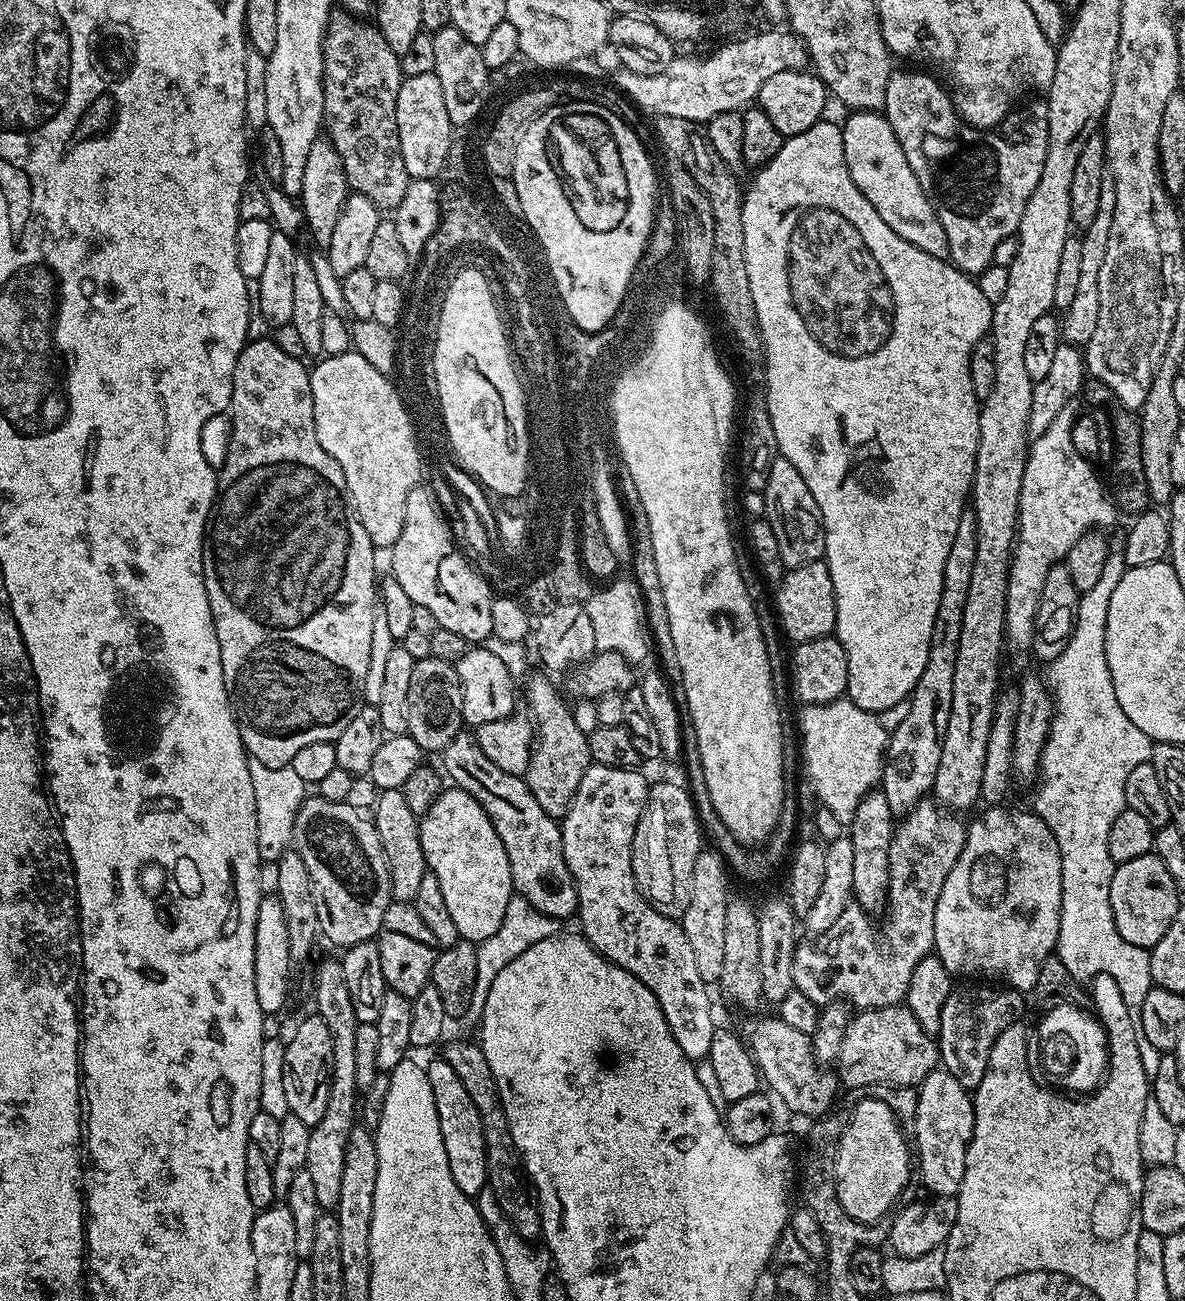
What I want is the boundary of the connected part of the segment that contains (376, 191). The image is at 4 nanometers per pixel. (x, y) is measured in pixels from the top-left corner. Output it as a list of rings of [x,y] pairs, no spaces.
[[[344,10],[333,11],[328,18],[328,33],[324,36],[324,123],[323,131],[338,152],[345,170],[346,182],[352,192],[370,198],[381,210],[395,210],[406,198],[410,177],[398,142],[398,90],[402,73],[400,58],[390,50],[375,23],[365,22]]]

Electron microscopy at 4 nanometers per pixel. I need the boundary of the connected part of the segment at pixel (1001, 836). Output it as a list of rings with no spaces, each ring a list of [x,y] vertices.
[[[985,807],[985,812],[967,825],[962,854],[958,854],[958,862],[954,862],[942,894],[938,894],[938,906],[934,910],[934,952],[953,977],[985,976],[988,979],[985,981],[999,982],[1028,994],[1035,989],[1042,962],[1056,950],[1062,910],[1062,858],[1050,826],[1035,811],[1019,812],[1008,807]]]

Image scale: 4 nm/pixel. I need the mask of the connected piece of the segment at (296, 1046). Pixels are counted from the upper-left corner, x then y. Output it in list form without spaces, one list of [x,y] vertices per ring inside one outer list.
[[[309,1014],[293,1030],[292,1037],[287,1038],[284,1050],[285,1062],[282,1063],[282,1081],[289,1113],[294,1118],[299,1118],[300,1121],[306,1122],[306,1126],[311,1129],[318,1122],[322,1122],[322,1114],[326,1114],[326,1102],[330,1098],[332,1067],[334,1066],[334,1042],[330,1042],[330,1029],[327,1028],[326,1022],[322,1022],[320,1016]]]

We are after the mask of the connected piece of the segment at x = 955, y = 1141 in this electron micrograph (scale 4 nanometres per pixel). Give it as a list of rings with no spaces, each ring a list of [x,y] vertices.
[[[937,1070],[931,1072],[926,1079],[924,1079],[920,1085],[918,1085],[918,1091],[920,1092],[916,1096],[916,1148],[914,1144],[914,1152],[917,1156],[920,1155],[920,1176],[924,1179],[924,1184],[933,1193],[931,1194],[936,1198],[952,1198],[959,1192],[962,1186],[962,1178],[964,1177],[964,1171],[966,1170],[966,1154],[968,1153],[968,1143],[972,1137],[972,1131],[974,1130],[974,1110],[972,1109],[972,1096],[969,1089],[962,1086],[962,1082],[958,1082],[958,1078],[954,1078],[954,1074],[943,1070]]]

